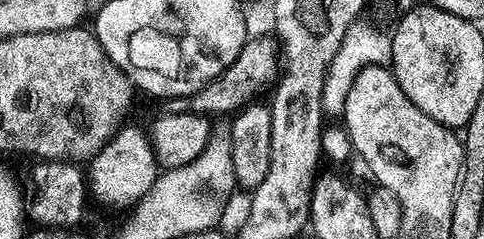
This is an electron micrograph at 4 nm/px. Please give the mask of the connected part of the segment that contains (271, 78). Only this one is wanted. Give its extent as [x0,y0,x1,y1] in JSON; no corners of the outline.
[166,36,281,119]

